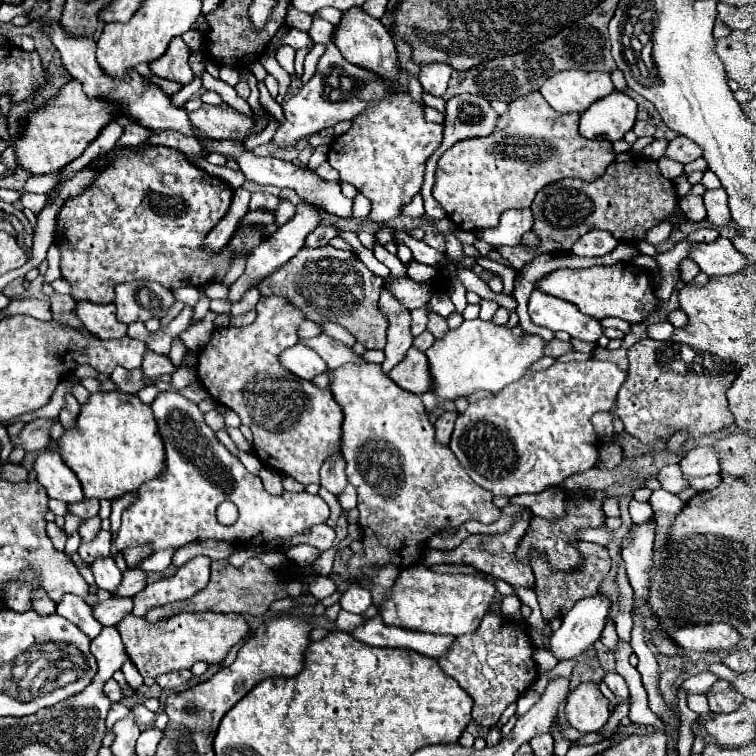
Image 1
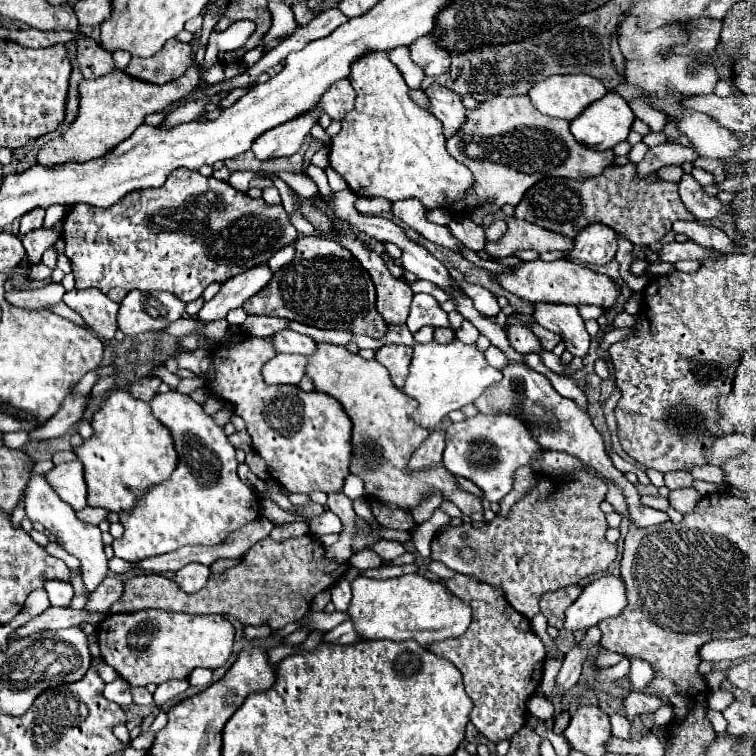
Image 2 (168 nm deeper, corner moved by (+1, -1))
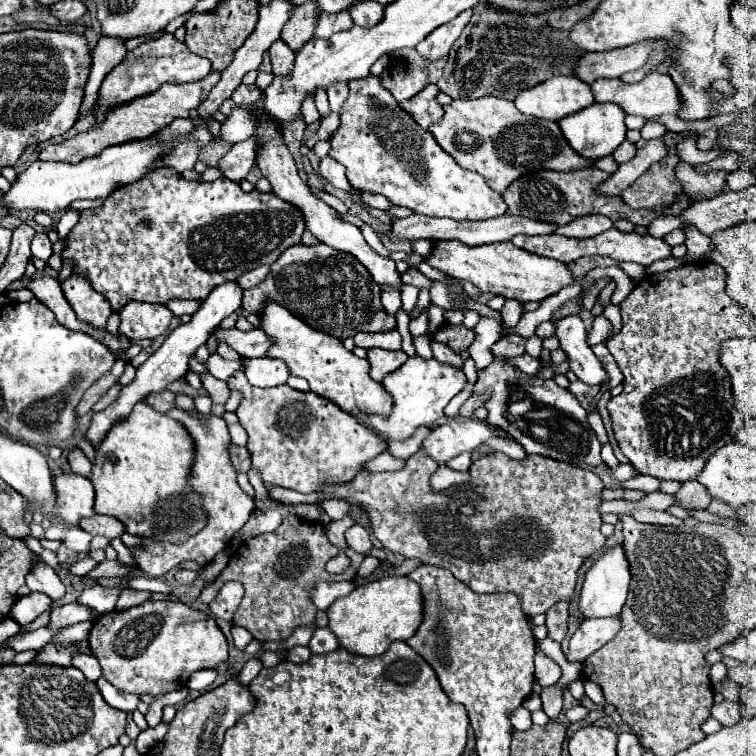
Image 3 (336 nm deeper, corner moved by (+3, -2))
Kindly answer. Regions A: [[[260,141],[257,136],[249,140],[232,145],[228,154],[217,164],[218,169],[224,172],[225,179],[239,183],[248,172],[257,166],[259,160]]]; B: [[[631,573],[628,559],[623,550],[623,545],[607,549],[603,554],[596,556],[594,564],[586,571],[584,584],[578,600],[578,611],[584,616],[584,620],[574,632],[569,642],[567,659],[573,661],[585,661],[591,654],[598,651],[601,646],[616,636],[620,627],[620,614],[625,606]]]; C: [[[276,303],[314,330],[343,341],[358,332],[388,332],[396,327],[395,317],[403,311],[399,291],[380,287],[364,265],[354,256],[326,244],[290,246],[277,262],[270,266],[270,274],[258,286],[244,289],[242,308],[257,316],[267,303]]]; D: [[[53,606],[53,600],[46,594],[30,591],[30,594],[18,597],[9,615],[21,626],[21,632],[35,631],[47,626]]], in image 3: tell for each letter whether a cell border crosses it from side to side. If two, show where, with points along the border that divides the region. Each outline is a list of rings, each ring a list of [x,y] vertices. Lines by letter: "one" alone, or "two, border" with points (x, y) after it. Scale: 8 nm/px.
A: one
B: two, border (618, 616), (588, 617), (584, 619)
C: two, border (381, 287), (381, 306), (388, 314), (394, 317)
D: two, border (52, 606), (36, 617), (21, 627)

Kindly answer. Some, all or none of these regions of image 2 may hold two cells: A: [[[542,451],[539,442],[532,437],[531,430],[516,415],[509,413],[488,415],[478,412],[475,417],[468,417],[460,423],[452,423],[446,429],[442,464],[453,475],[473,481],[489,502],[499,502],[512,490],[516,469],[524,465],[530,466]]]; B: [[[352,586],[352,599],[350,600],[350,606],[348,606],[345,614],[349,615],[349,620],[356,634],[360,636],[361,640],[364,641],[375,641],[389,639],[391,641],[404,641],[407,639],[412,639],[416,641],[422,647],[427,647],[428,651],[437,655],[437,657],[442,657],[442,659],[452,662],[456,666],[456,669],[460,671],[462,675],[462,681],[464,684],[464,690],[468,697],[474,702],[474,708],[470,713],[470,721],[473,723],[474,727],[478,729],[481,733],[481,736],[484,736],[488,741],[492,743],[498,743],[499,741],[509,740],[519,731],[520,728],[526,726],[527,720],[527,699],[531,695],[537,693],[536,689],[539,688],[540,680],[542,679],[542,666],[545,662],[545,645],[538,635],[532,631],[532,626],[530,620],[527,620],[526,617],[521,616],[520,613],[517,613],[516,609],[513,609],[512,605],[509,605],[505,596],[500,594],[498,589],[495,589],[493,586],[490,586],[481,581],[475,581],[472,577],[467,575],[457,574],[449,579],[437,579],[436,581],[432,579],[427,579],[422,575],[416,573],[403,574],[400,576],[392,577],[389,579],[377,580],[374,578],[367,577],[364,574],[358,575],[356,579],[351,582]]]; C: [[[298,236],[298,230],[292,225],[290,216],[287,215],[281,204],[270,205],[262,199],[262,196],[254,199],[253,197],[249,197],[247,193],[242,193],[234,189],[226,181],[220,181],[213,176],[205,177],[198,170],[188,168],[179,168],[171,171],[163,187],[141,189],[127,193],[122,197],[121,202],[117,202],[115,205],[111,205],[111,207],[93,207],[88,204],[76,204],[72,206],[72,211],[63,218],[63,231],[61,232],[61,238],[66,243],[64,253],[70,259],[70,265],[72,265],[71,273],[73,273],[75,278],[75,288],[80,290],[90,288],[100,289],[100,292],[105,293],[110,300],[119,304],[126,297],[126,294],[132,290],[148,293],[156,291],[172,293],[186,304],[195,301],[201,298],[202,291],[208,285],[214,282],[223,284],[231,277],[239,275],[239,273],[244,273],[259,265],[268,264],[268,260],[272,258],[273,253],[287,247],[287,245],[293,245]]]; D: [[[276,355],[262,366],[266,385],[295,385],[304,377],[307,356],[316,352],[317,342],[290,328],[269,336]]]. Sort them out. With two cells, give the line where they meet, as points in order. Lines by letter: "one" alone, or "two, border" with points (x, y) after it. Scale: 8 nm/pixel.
A: one
B: two, border (437, 580), (467, 604), (471, 620), (458, 636), (432, 641), (426, 646)
C: one
D: two, border (276, 354), (298, 353), (306, 356)

